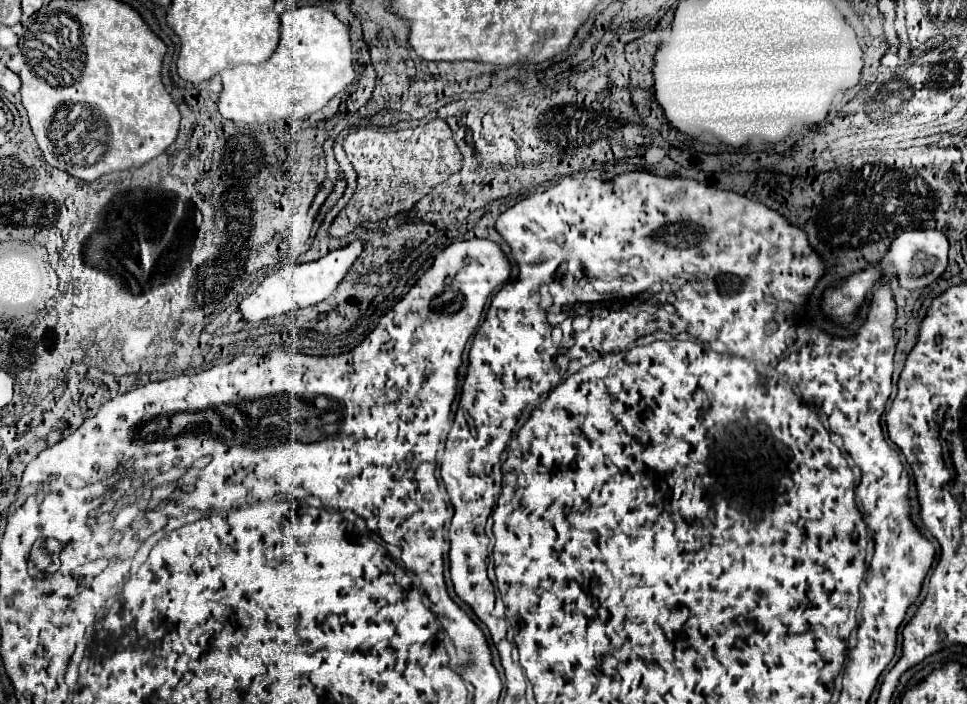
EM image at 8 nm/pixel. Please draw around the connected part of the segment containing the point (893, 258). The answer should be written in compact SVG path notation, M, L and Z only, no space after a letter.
M913 230L913 232L901 234L901 238L895 238L895 242L889 248L889 254L885 254L881 266L893 264L901 286L909 288L909 290L917 290L917 288L929 286L933 280L937 280L945 272L947 252L949 252L949 242L943 232L939 232L939 230Z

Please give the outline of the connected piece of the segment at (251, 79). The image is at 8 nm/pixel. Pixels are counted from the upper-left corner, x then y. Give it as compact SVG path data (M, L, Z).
M303 6L283 12L281 38L273 56L257 66L241 64L223 70L219 112L243 124L265 124L281 118L305 118L321 110L337 92L355 80L349 32L333 12L321 6Z

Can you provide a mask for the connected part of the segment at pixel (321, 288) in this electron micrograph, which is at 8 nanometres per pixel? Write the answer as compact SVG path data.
M353 240L349 246L333 250L327 256L323 256L321 260L315 260L315 262L309 262L309 264L297 264L297 266L281 268L279 272L267 276L255 288L255 292L251 292L249 296L245 296L239 302L241 318L245 322L259 322L259 320L265 320L265 318L281 316L281 314L287 314L291 310L299 310L299 308L307 308L307 306L315 306L315 304L323 302L327 296L331 296L331 292L343 280L343 276L347 274L351 264L357 260L361 250L363 250L363 242L361 240Z

